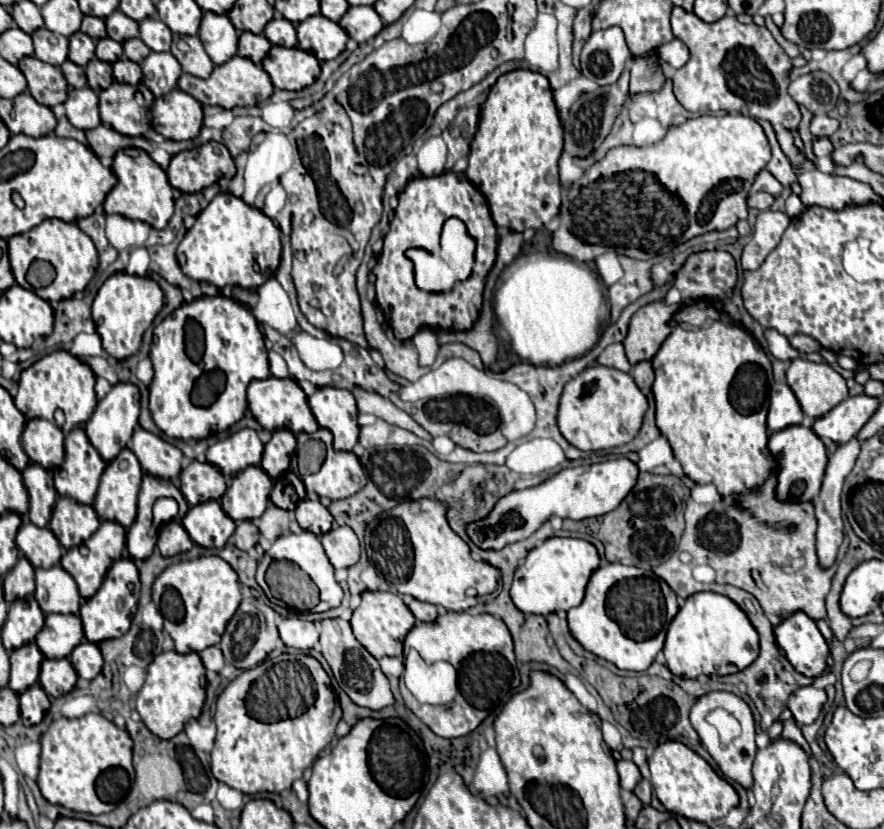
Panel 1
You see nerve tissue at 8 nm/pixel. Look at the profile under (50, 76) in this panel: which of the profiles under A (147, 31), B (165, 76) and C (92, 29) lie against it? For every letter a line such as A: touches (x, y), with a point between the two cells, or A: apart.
A: apart
B: apart
C: apart

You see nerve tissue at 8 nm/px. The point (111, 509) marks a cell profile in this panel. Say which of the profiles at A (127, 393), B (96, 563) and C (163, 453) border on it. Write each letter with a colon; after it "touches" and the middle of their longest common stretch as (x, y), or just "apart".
A: touches (119, 453)
B: touches (115, 522)
C: touches (137, 459)

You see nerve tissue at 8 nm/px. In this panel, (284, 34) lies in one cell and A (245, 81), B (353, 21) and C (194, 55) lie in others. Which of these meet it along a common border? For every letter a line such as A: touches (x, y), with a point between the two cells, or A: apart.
A: apart
B: apart
C: apart

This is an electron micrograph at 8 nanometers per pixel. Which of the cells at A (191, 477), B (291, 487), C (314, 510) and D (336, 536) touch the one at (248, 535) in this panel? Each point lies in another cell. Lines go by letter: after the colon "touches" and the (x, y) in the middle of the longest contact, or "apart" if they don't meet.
A: apart
B: apart
C: apart
D: apart

